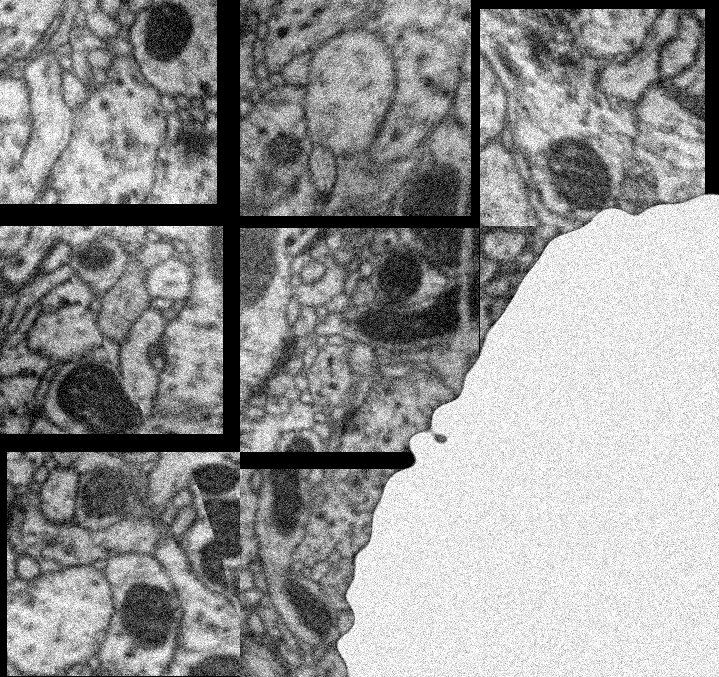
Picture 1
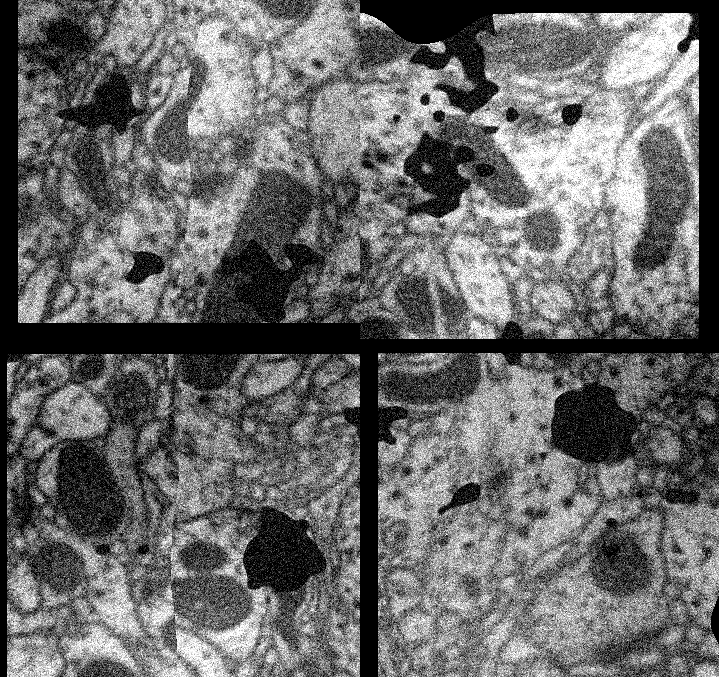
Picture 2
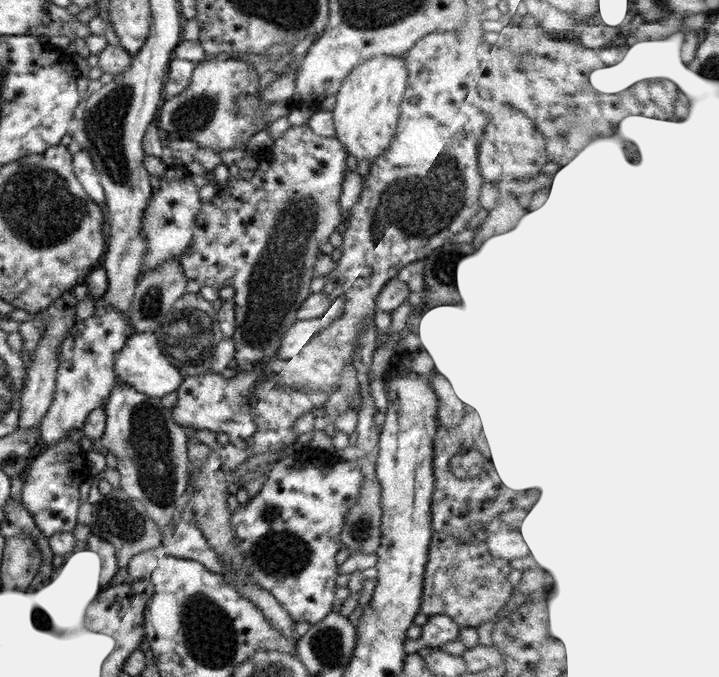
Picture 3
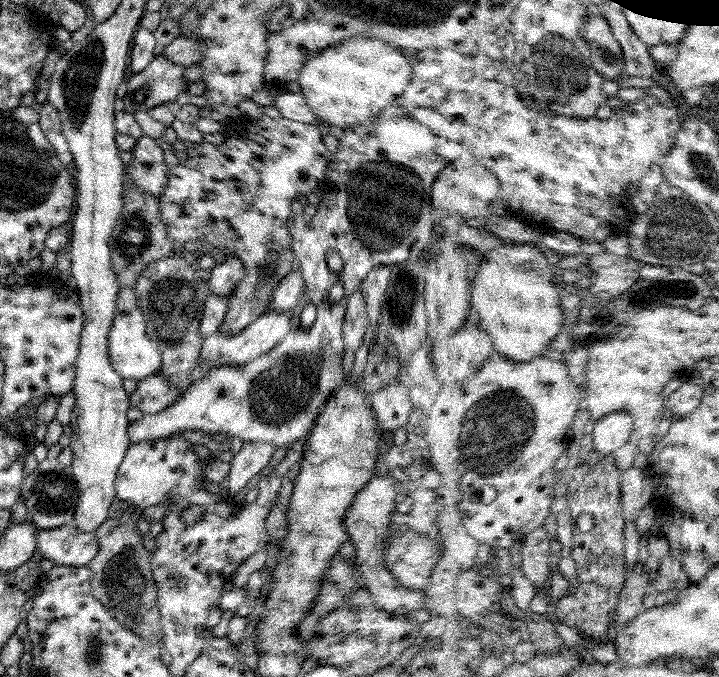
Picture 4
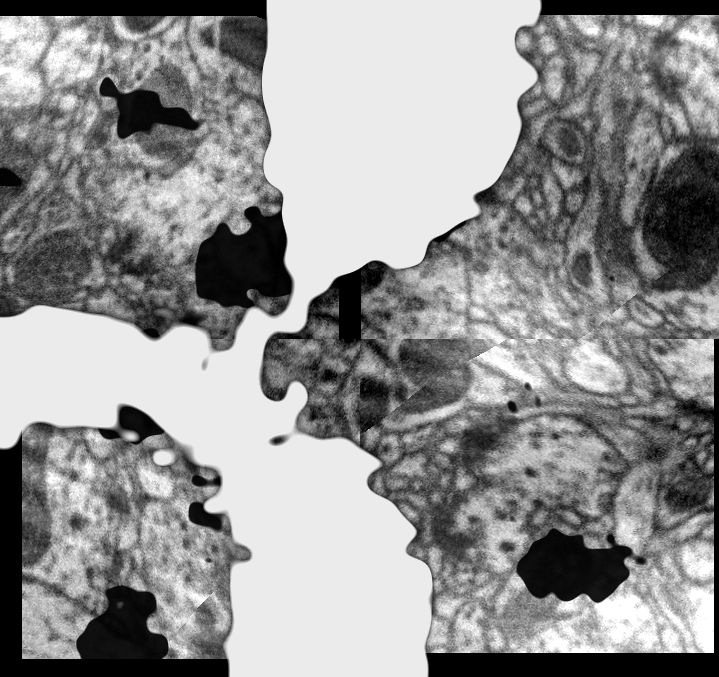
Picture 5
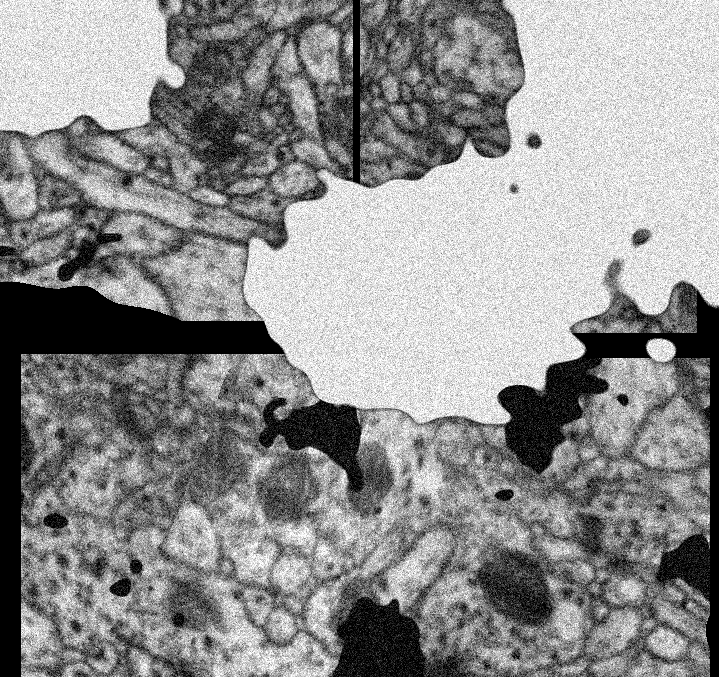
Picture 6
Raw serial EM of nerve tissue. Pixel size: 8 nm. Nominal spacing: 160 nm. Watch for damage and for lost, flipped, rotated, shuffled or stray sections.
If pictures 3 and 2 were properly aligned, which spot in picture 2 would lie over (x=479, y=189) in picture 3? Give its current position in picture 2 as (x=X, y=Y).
(x=403, y=250)

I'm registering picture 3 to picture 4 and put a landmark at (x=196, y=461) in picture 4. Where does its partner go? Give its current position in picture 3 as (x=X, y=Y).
(x=275, y=432)

